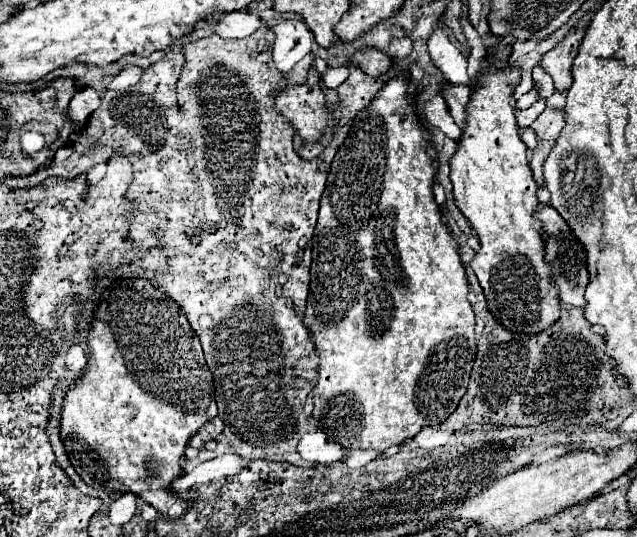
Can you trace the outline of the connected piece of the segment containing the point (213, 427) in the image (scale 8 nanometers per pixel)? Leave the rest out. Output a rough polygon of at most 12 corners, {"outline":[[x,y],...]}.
{"outline":[[219,417],[207,421],[189,441],[195,449],[215,439],[223,431]]}

